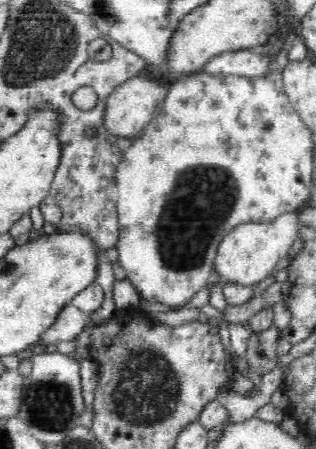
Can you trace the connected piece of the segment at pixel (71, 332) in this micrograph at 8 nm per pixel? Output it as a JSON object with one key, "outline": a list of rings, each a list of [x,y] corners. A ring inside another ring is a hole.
{"outline":[[[69,303],[60,309],[56,314],[55,321],[48,326],[47,331],[40,335],[40,339],[43,339],[47,344],[73,341],[80,333],[83,333],[87,321],[89,321],[89,314]]]}

